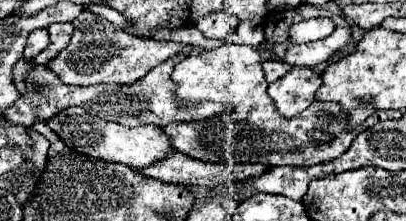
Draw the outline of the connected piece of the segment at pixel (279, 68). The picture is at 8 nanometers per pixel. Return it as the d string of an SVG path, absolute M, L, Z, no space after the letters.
M266 60L262 64L262 68L264 68L264 74L266 74L268 82L276 82L280 76L284 76L288 72L288 66L282 64L282 62L276 62L276 60Z

